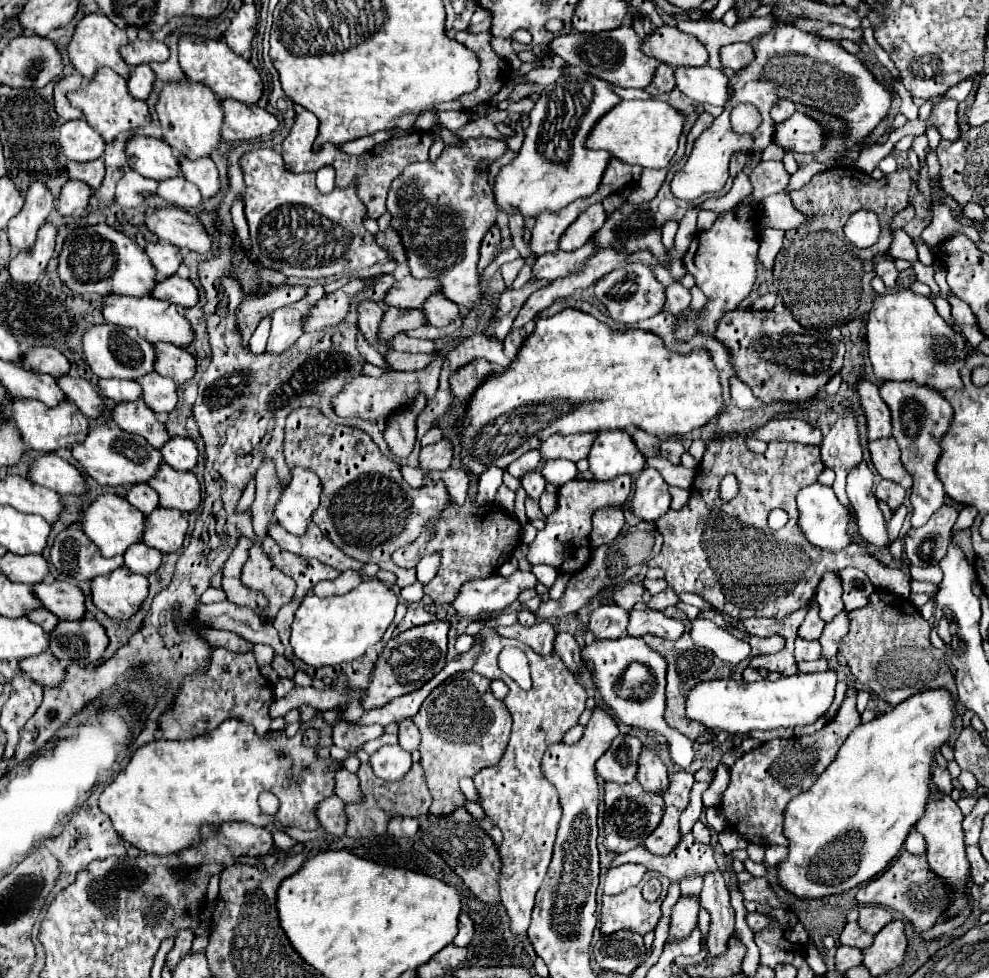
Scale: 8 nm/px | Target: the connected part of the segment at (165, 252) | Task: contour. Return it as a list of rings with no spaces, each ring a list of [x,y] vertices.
[[[148,244],[146,246],[146,254],[152,260],[158,280],[166,280],[170,276],[174,276],[182,264],[182,254],[178,248],[174,248],[172,244]]]

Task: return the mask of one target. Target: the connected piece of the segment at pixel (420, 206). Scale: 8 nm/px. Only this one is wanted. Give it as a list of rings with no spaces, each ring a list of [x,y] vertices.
[[[470,138],[462,146],[446,146],[442,156],[436,162],[414,162],[410,164],[390,186],[388,192],[388,212],[394,214],[392,228],[400,232],[404,248],[408,252],[408,264],[414,278],[434,276],[442,280],[442,294],[456,302],[460,308],[476,310],[482,302],[480,290],[480,272],[478,272],[478,248],[482,236],[496,222],[496,206],[492,188],[488,184],[488,172],[476,172],[476,164],[480,160],[488,160],[488,164],[500,158],[506,152],[504,140],[492,138]]]

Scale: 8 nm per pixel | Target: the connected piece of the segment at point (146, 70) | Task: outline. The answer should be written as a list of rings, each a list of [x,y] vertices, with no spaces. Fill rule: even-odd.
[[[148,64],[134,66],[130,72],[130,80],[128,80],[130,94],[134,94],[140,100],[148,100],[148,96],[152,94],[152,88],[154,88],[154,80],[156,80],[156,74]]]

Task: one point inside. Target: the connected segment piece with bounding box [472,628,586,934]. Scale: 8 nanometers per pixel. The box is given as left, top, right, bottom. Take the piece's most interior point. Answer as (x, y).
(515, 795)

